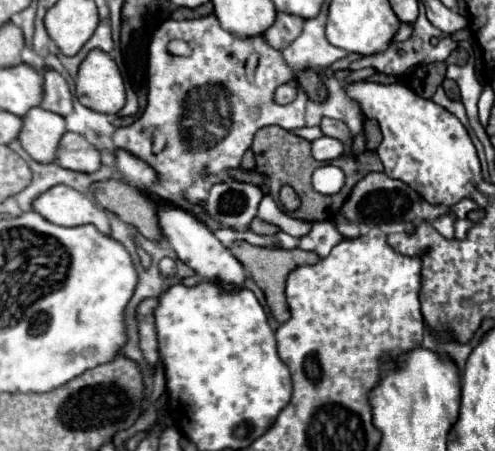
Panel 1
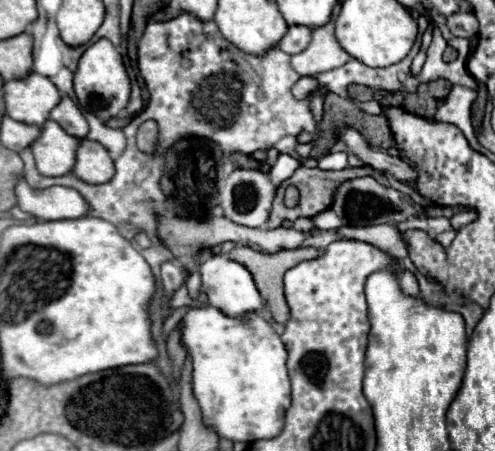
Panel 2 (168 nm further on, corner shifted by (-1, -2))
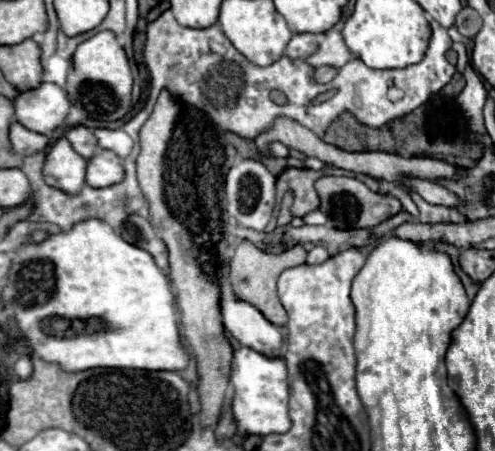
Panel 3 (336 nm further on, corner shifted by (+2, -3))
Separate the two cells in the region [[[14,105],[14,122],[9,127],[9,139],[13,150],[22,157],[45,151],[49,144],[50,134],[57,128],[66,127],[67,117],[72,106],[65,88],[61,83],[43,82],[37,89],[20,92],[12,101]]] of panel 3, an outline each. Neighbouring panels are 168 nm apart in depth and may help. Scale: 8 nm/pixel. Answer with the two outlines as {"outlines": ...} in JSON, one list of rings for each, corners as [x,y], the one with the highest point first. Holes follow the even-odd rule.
{"outlines":[[[[43,82],[37,89],[20,92],[12,103],[14,120],[42,135],[50,135],[55,129],[66,127],[72,106],[65,88],[56,82]]],[[[16,120],[9,127],[9,139],[13,150],[22,157],[45,151],[50,146],[49,138],[49,135],[35,133],[25,128]]]]}

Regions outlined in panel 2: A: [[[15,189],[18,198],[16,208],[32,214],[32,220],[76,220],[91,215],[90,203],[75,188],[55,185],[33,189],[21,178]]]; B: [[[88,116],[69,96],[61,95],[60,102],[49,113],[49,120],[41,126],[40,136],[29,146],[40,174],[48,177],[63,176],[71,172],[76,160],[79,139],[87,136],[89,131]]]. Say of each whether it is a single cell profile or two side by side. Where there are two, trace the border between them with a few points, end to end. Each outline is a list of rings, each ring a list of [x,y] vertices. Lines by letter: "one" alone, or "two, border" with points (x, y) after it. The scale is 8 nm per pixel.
A: one
B: two, border (49, 119), (53, 119), (78, 139)

